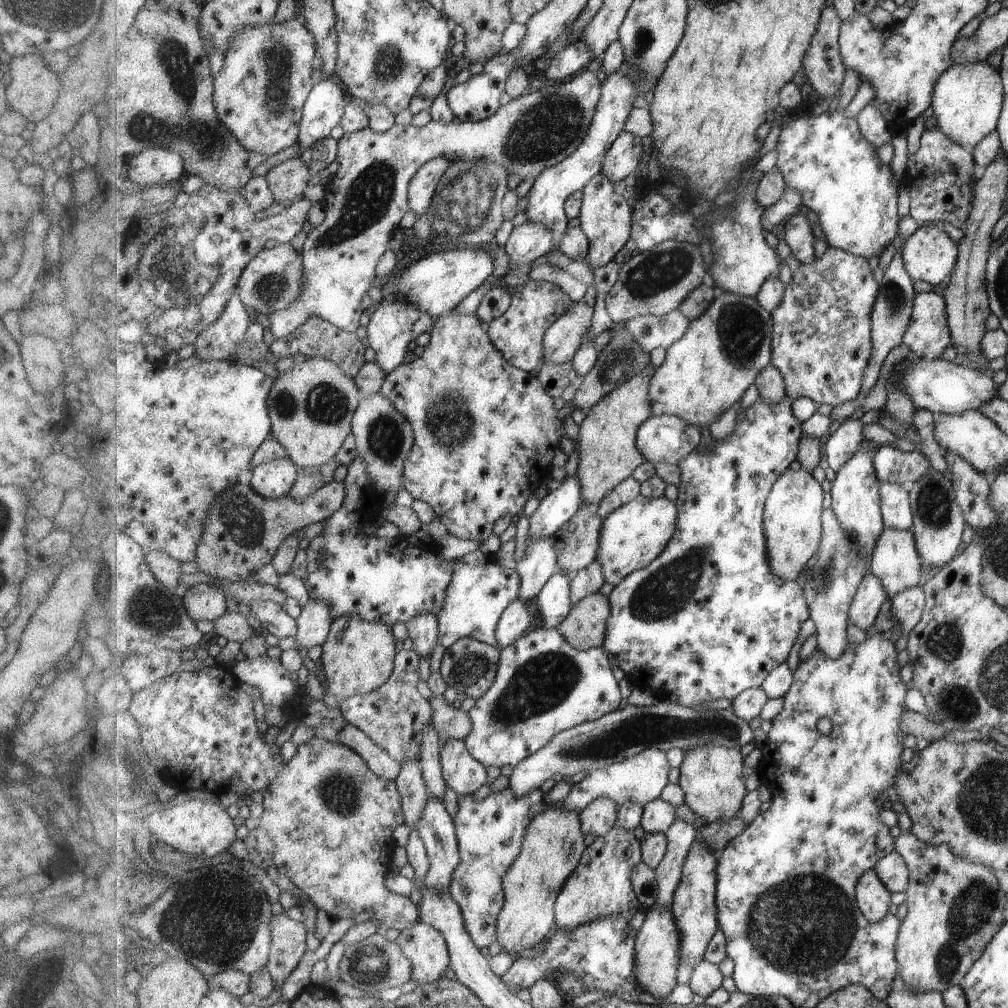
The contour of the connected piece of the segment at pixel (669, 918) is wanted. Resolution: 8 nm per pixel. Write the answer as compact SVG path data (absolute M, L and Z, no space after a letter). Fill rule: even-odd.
M655 906L647 910L637 935L637 980L655 998L667 998L678 986L681 965L681 932L672 906Z

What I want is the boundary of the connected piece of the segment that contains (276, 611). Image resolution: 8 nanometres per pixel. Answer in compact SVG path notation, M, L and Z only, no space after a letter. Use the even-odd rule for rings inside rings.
M271 600L256 601L251 607L260 627L279 639L296 637L298 632L297 618L287 614L285 608Z

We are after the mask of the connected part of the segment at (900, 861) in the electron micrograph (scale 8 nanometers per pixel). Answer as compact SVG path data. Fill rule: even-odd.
M894 851L874 867L891 893L906 893L911 883L907 862L899 852Z

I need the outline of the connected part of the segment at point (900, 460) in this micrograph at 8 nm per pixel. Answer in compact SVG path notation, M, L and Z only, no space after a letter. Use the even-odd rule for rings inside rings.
M882 446L875 454L877 476L888 481L908 486L920 480L929 472L932 464L918 448L912 452L901 452L895 446Z

